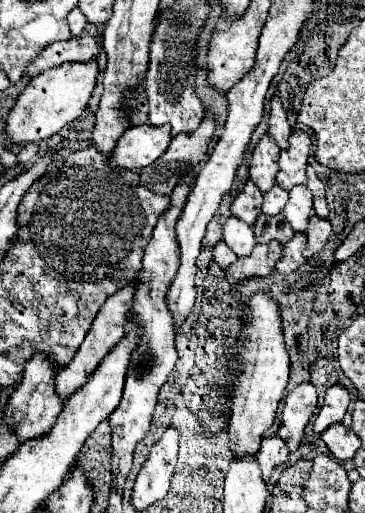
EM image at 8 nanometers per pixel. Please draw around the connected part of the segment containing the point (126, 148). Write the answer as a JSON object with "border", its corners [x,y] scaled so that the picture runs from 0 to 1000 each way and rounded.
{"border":[[[367,244],[329,267],[318,290],[301,302],[301,318],[356,333],[384,333],[389,326],[422,318],[460,290],[466,271],[460,244]]]}

